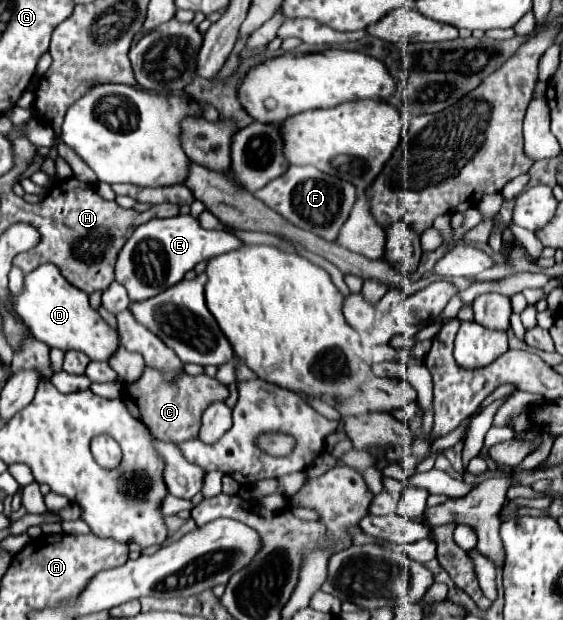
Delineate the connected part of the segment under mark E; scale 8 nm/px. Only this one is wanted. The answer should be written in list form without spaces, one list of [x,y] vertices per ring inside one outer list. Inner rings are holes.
[[[177,215],[169,219],[151,219],[135,229],[135,235],[121,249],[115,265],[115,279],[129,291],[131,301],[145,301],[163,293],[165,289],[177,285],[187,271],[191,271],[199,261],[207,261],[219,253],[237,249],[241,241],[219,229],[201,227],[199,219],[191,215]]]

